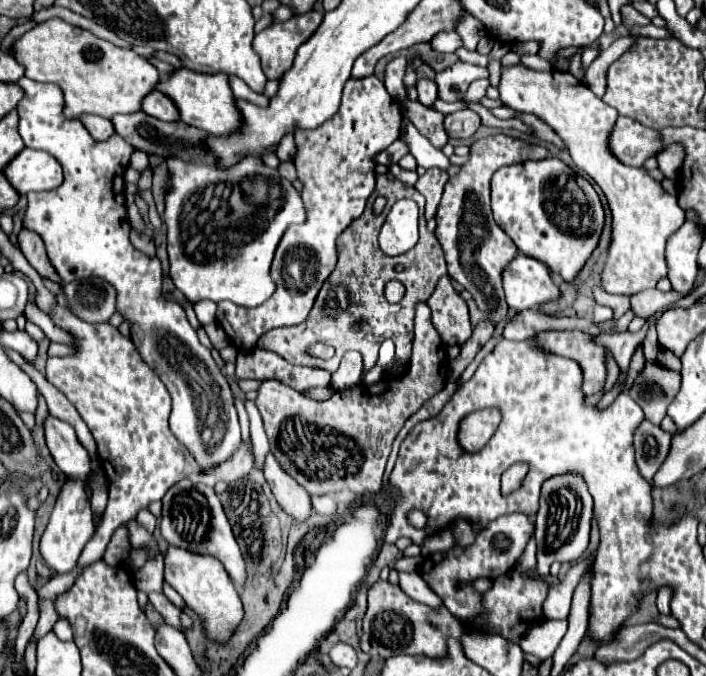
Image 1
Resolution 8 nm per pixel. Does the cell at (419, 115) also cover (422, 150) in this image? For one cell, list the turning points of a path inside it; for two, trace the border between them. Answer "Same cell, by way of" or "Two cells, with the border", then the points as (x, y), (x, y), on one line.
Two cells, with the border (404, 117), (407, 117), (417, 127), (417, 130), (423, 136), (425, 136), (425, 138), (427, 138), (427, 140), (437, 150), (442, 150)

